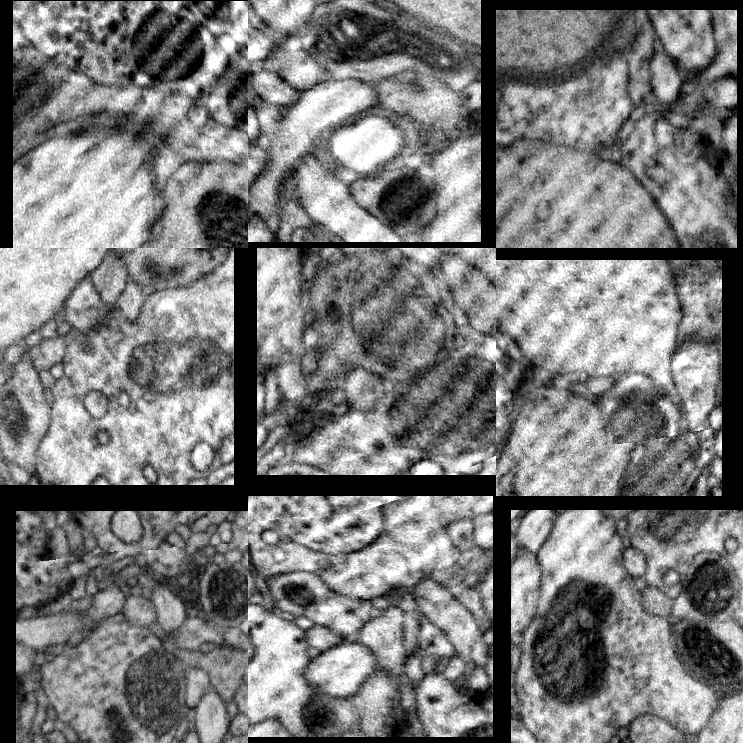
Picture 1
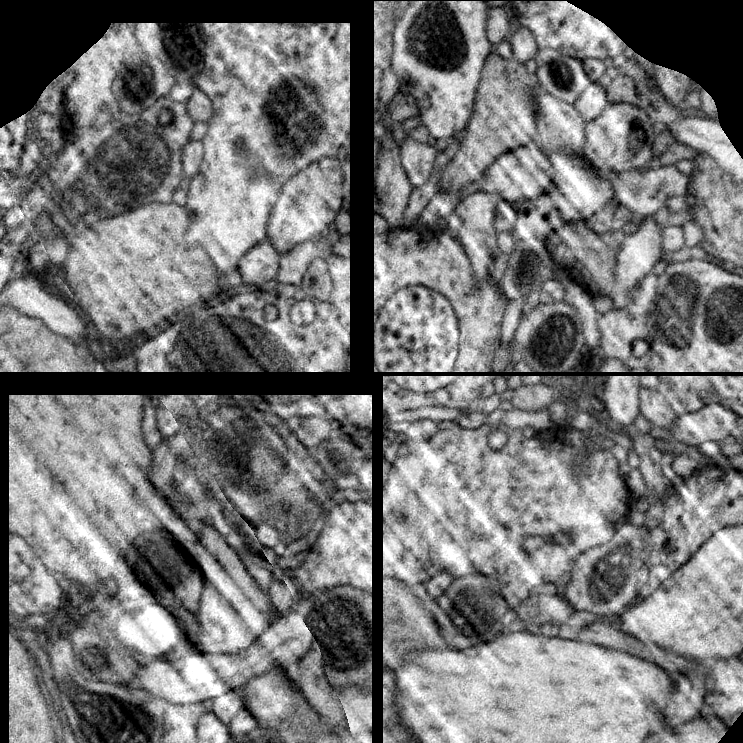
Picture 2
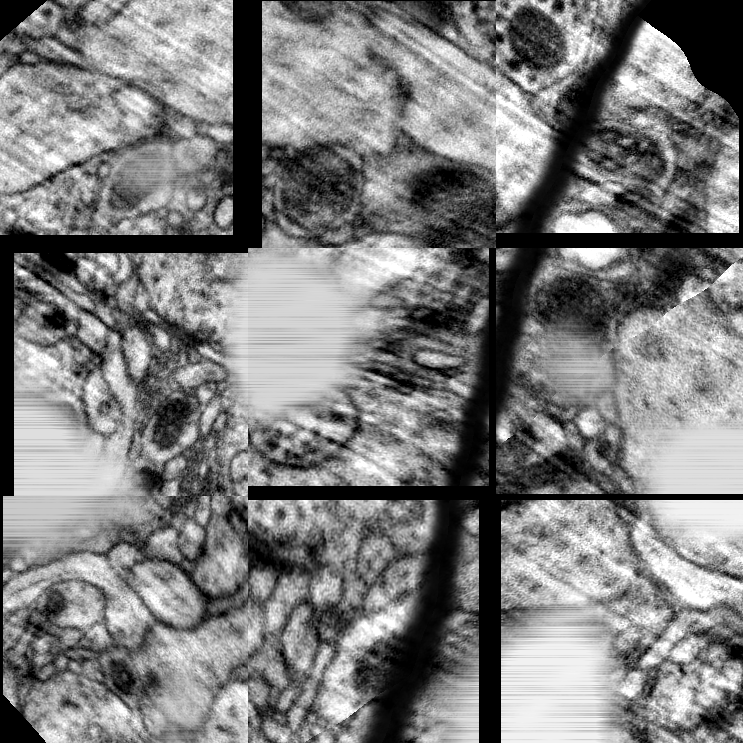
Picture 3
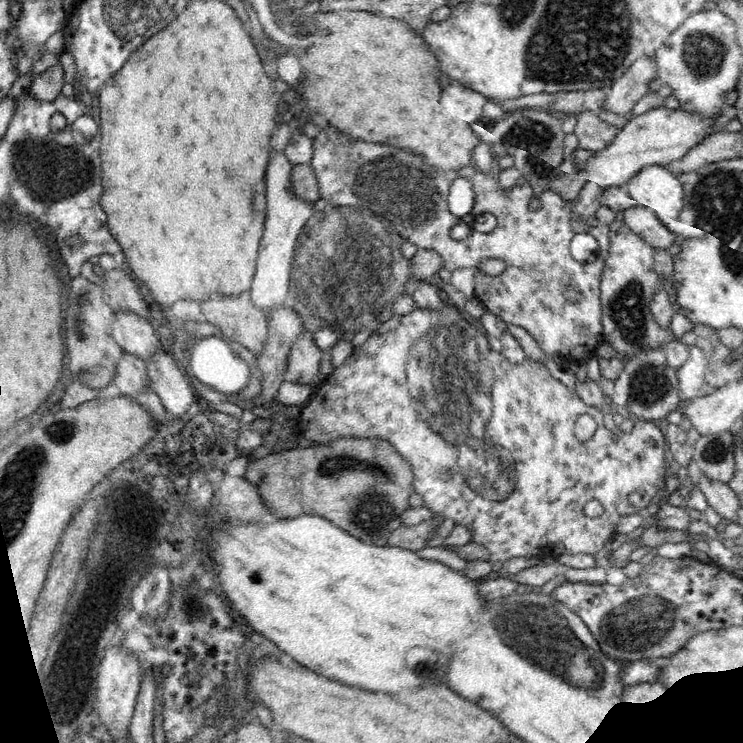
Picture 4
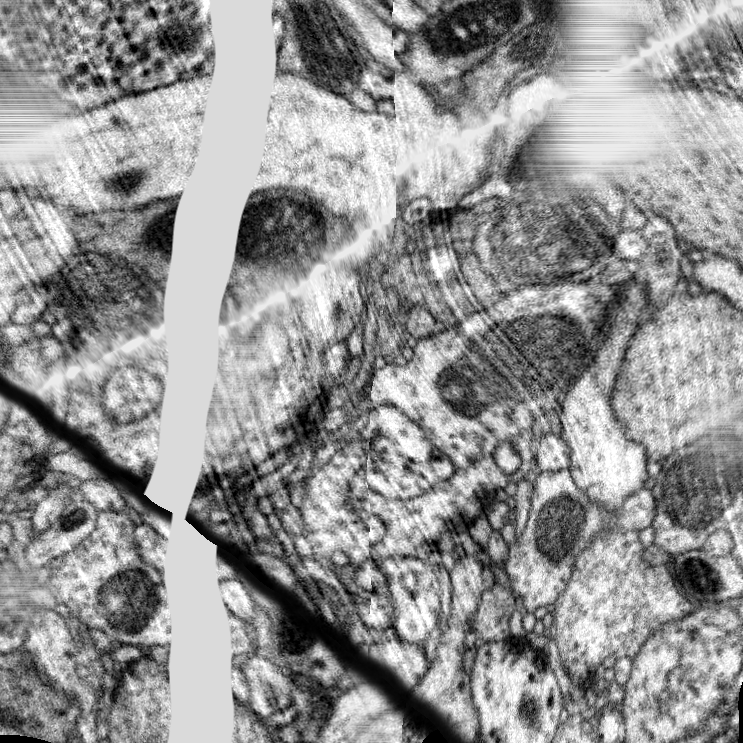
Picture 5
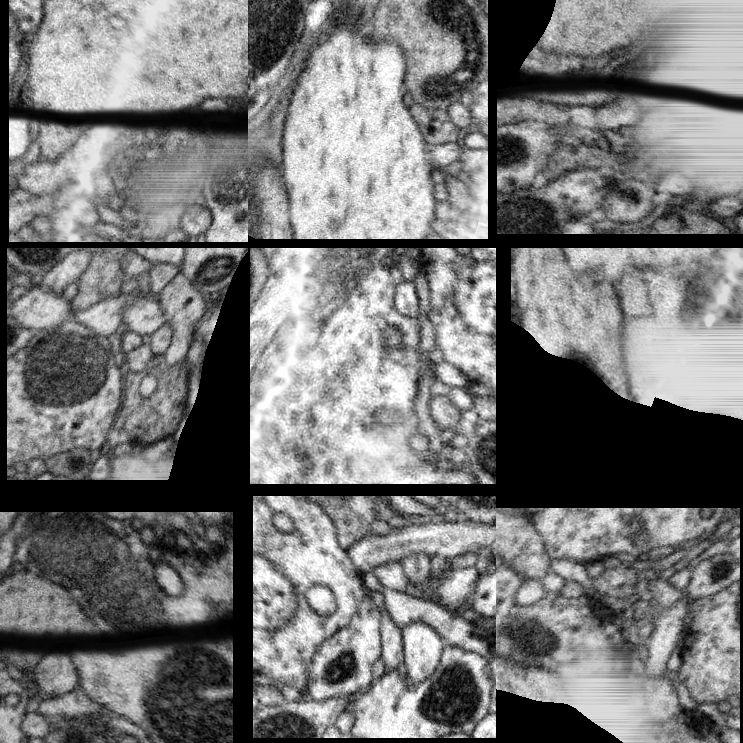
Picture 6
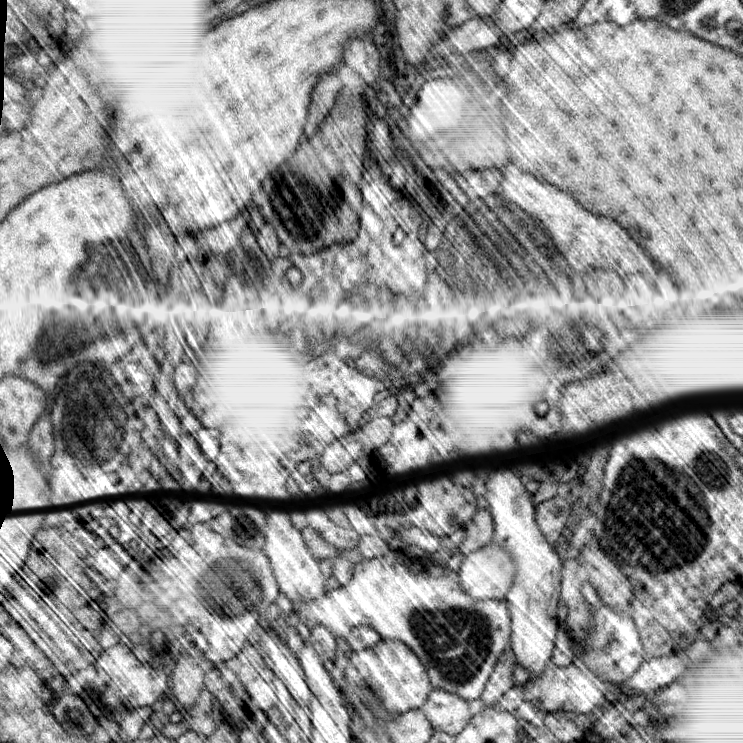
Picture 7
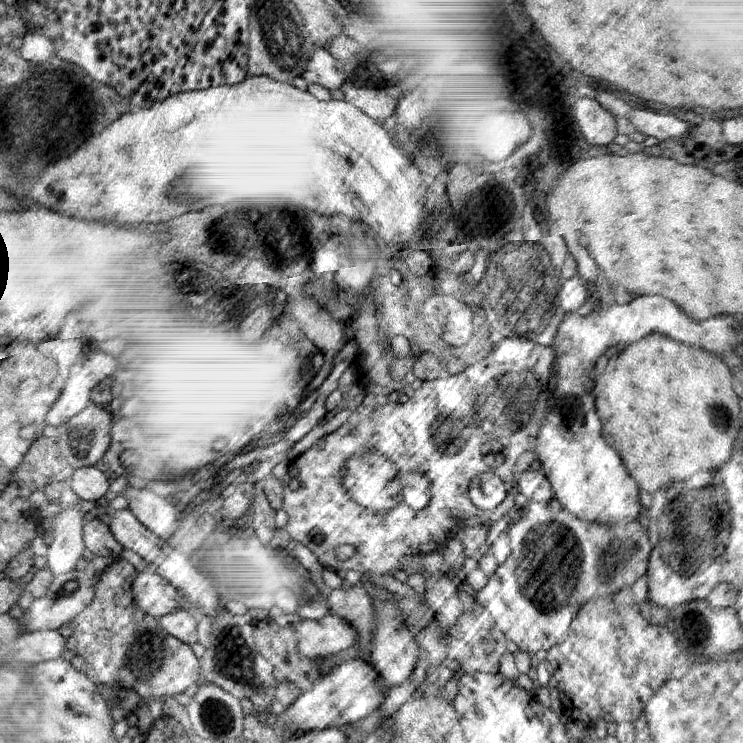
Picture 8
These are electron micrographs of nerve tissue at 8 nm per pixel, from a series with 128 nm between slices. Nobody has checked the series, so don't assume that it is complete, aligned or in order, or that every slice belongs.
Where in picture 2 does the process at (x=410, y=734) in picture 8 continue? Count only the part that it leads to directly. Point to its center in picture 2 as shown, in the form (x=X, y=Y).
(x=503, y=117)

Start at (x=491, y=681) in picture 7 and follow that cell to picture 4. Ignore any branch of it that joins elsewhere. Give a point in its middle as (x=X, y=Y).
(x=714, y=147)

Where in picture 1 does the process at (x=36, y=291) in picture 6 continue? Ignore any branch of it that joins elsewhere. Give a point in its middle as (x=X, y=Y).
(x=171, y=614)

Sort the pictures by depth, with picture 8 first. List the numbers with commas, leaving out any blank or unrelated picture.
8, 5, 3, 2, 1, 6, 4, 7

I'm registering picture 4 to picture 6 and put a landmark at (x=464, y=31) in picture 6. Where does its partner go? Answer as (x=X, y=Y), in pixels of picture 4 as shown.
(x=359, y=472)

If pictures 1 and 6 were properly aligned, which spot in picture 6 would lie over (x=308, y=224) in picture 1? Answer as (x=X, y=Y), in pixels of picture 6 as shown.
(x=54, y=218)

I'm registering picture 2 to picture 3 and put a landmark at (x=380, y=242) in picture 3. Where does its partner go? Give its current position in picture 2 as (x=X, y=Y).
(x=413, y=572)

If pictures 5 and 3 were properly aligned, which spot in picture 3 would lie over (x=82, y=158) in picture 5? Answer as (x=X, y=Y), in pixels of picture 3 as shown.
(x=417, y=64)

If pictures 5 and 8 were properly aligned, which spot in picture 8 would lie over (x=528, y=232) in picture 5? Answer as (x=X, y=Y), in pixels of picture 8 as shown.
(x=506, y=290)

